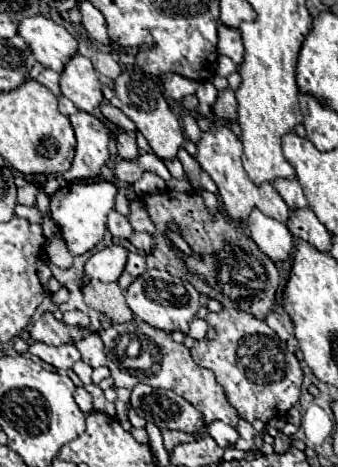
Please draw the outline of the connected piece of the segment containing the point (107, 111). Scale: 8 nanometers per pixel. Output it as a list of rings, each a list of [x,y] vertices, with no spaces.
[[[103,104],[103,106],[101,106],[101,114],[103,114],[109,122],[113,122],[115,126],[119,126],[119,128],[123,128],[123,130],[127,130],[127,132],[135,132],[135,124],[133,124],[119,108],[115,108],[115,106],[111,106],[111,104]]]

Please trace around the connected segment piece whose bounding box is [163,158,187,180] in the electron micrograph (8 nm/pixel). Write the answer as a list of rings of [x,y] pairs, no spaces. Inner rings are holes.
[[[173,158],[173,160],[163,160],[163,162],[165,162],[167,170],[169,170],[177,180],[187,180],[187,172],[183,170],[183,166],[181,166],[181,162],[179,162],[177,158]]]

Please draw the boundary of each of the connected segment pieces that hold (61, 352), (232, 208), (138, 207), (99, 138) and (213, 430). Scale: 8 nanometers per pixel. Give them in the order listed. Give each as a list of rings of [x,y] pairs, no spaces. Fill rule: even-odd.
[[[35,342],[29,346],[29,352],[39,356],[43,362],[55,366],[57,370],[67,370],[79,360],[79,352],[75,346],[65,344],[65,346],[47,346],[41,342]]]
[[[211,124],[211,130],[203,132],[197,144],[197,162],[215,180],[219,188],[219,200],[223,202],[223,212],[227,214],[229,220],[245,224],[249,220],[249,214],[257,208],[265,216],[285,224],[289,218],[289,206],[283,202],[283,198],[277,194],[277,190],[269,182],[263,186],[255,186],[251,182],[251,178],[243,170],[241,156],[243,156],[243,146],[239,138],[225,124]]]
[[[133,198],[133,200],[129,202],[129,208],[131,208],[129,224],[133,226],[133,230],[135,230],[135,232],[149,232],[149,234],[153,234],[153,232],[155,232],[155,226],[153,226],[153,222],[151,222],[147,210],[145,210],[143,200]]]
[[[77,112],[69,116],[75,138],[77,138],[77,148],[75,148],[75,158],[71,168],[63,174],[65,180],[89,180],[97,178],[101,174],[101,168],[109,164],[109,134],[107,128],[103,126],[101,120],[87,112]]]
[[[211,422],[209,428],[207,428],[207,434],[209,434],[223,450],[225,450],[225,448],[231,448],[231,446],[237,442],[237,438],[239,438],[237,430],[235,430],[233,426],[225,424],[225,422]]]

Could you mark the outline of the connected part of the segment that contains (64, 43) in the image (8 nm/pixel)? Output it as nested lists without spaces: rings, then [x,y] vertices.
[[[43,14],[25,18],[19,24],[19,34],[31,48],[35,60],[55,72],[61,72],[69,58],[77,54],[77,40]]]

